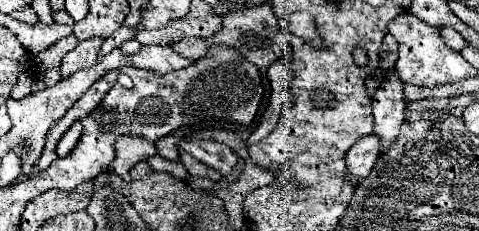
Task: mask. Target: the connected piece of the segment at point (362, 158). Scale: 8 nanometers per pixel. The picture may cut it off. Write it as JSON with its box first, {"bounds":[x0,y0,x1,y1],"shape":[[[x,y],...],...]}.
{"bounds":[347,134,379,180],"shape":[[[369,134],[367,138],[355,142],[347,152],[347,174],[357,180],[365,180],[377,158],[379,158],[379,140],[375,138],[375,134]]]}

